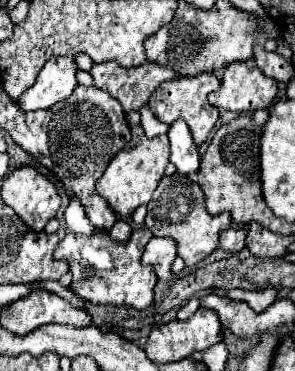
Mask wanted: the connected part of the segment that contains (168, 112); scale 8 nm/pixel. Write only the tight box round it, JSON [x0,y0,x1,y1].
[149,71,221,145]

